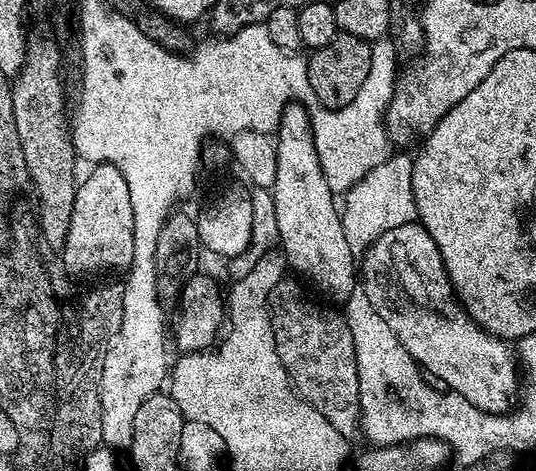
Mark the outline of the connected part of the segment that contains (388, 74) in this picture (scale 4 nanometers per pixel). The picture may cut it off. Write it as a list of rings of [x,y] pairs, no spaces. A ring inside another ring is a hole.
[[[390,37],[377,40],[368,81],[360,85],[360,93],[356,93],[356,101],[352,101],[352,105],[335,111],[318,105],[315,106],[316,109],[313,108],[310,116],[316,153],[319,154],[324,177],[335,193],[351,191],[364,176],[372,173],[372,169],[376,169],[388,158],[391,150],[390,138],[386,136],[386,110],[400,74],[400,66],[394,60],[399,44],[394,44],[392,40]]]

